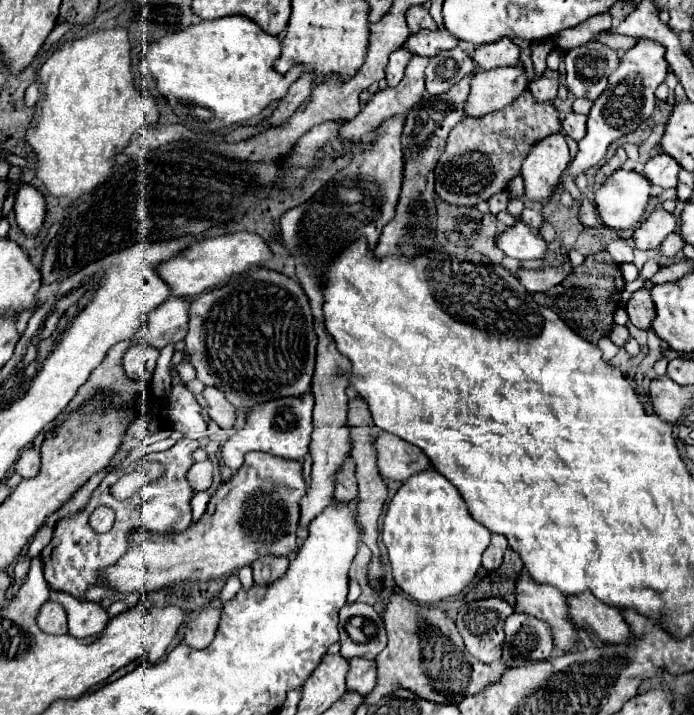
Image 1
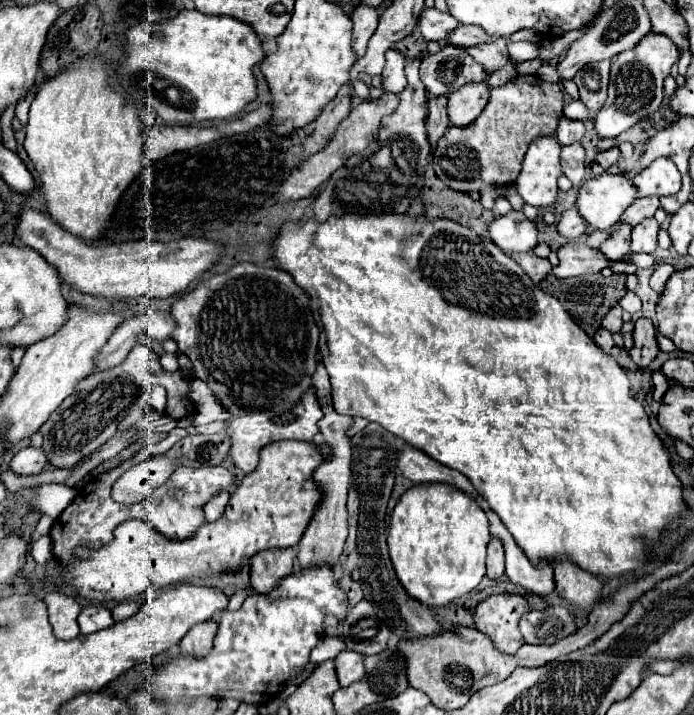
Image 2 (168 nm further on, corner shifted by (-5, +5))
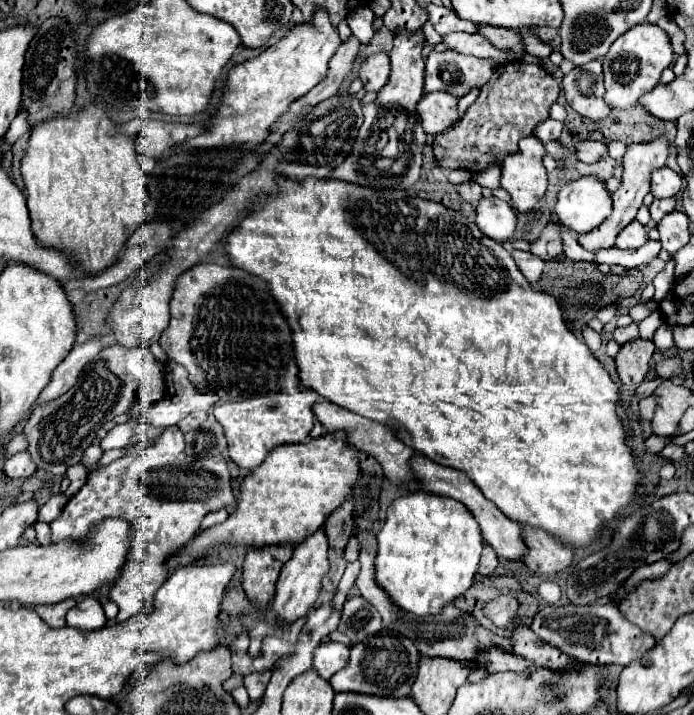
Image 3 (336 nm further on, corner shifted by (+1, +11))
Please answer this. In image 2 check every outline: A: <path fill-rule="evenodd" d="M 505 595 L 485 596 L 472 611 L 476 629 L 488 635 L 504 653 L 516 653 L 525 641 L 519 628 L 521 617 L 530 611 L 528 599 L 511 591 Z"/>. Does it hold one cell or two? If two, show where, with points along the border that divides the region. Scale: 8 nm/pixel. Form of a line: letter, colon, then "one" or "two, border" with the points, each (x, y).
A: one

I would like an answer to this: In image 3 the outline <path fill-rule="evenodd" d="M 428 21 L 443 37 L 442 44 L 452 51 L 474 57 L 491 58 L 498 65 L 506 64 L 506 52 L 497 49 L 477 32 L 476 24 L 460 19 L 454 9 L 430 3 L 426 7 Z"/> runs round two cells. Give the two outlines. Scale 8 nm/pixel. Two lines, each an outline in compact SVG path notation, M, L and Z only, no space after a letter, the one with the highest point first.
M430 3L426 7L428 21L431 21L435 31L440 36L445 36L454 32L476 33L477 26L471 21L460 19L454 9L447 9L445 6L437 6Z
M454 32L443 37L442 44L452 51L474 57L491 58L498 65L506 64L506 52L476 33Z

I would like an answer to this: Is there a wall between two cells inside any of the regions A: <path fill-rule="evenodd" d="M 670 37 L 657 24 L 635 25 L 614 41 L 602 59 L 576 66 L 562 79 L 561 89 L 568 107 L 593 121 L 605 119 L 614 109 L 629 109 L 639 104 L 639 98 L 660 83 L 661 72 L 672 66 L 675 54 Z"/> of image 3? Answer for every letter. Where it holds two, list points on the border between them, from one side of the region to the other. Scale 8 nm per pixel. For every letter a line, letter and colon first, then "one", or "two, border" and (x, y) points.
A: two, border (601, 59), (604, 88), (603, 100), (612, 109)

